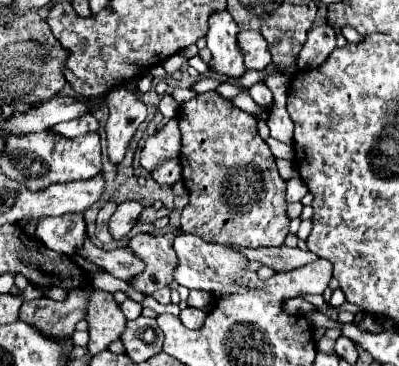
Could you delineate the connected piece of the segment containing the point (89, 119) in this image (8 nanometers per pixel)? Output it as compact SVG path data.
M85 114L77 120L69 120L69 122L61 122L53 128L49 128L49 132L57 134L57 136L63 136L63 138L77 138L77 136L83 136L87 132L95 132L97 130L97 120L93 114Z

